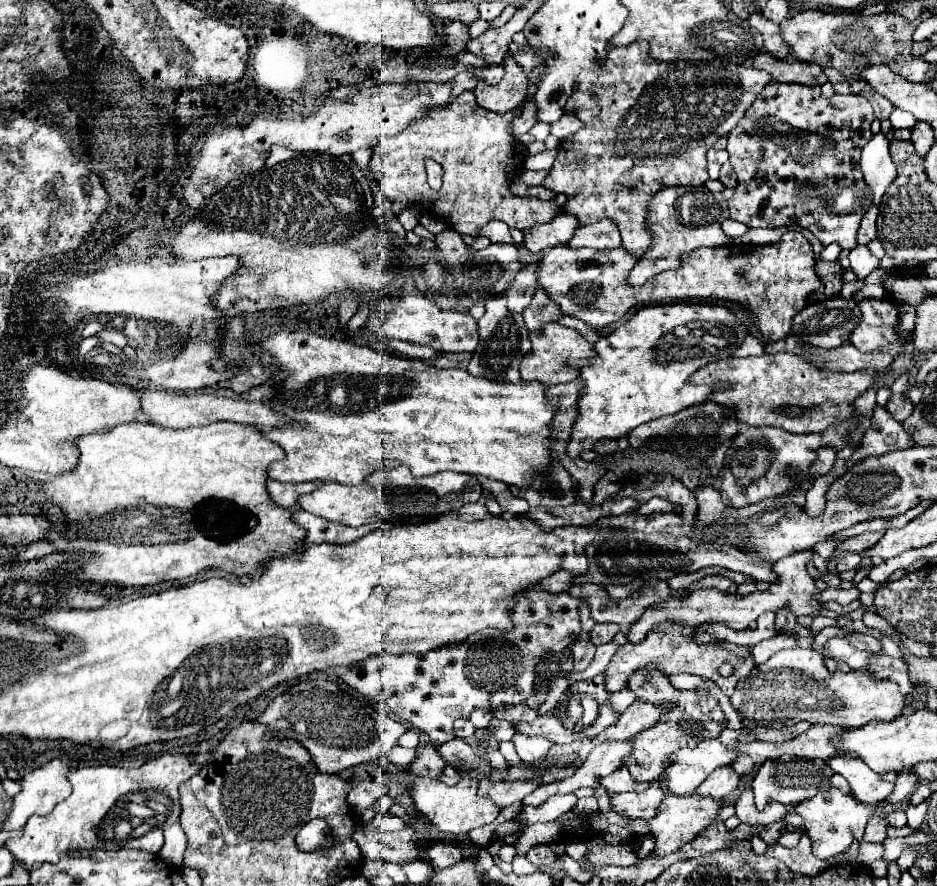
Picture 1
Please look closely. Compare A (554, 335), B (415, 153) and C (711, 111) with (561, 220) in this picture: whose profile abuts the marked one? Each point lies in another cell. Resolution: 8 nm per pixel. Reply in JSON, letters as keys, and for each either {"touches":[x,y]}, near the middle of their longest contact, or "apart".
{"A":"apart","B":{"touches":[542,222]},"C":{"touches":[570,215]}}

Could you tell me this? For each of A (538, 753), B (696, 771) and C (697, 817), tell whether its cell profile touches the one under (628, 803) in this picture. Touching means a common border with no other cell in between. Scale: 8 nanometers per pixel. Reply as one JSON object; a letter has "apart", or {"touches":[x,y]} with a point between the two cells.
{"A":"apart","B":{"touches":[662,786]},"C":{"touches":[657,808]}}

